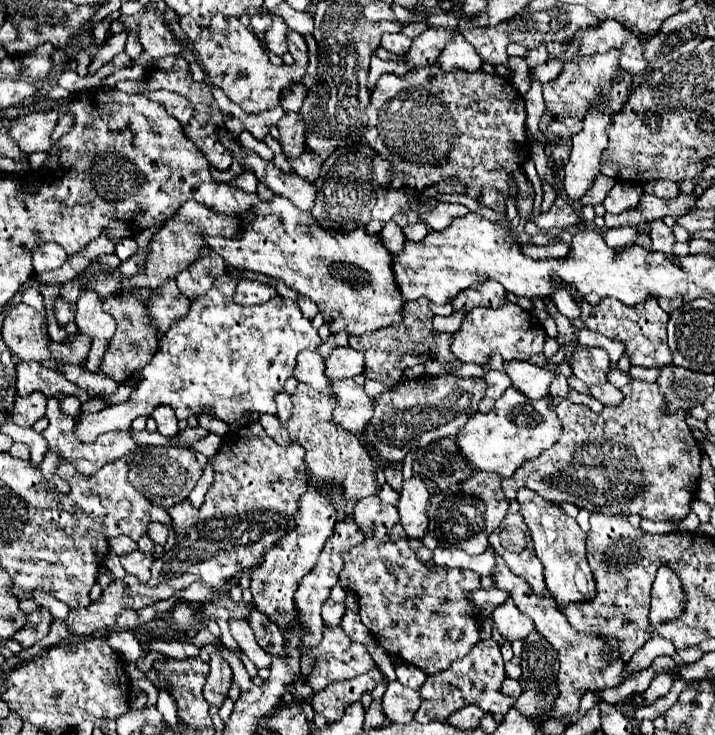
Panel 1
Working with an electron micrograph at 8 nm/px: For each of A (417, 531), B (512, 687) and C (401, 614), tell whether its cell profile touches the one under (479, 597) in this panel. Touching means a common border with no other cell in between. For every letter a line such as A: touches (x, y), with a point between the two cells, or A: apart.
A: apart
B: apart
C: touches (474, 603)

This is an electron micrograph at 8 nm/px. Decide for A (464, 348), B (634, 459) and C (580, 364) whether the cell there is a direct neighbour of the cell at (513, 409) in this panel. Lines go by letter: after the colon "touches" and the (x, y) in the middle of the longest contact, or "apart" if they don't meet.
A: apart
B: touches (545, 449)
C: apart

